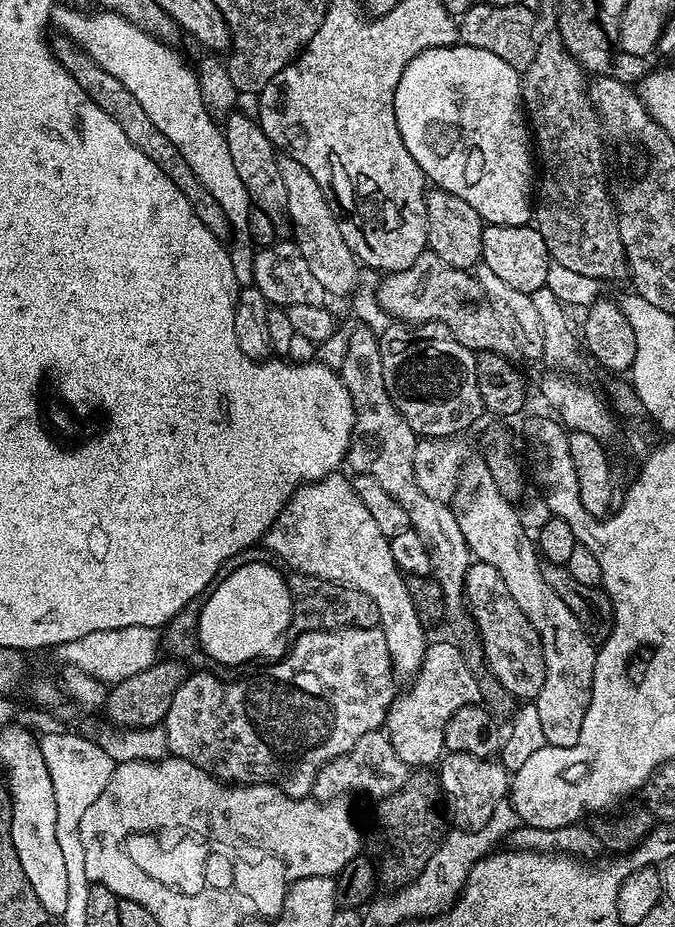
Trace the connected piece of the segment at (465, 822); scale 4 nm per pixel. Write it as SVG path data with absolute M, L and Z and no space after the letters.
M448 752L439 761L438 769L440 768L440 777L438 777L438 783L443 799L446 801L447 815L455 827L468 829L470 826L484 824L484 821L490 815L496 814L501 805L505 803L506 797L510 792L510 772L509 769L504 769L502 765L495 764L496 762L492 758L471 756L461 752Z

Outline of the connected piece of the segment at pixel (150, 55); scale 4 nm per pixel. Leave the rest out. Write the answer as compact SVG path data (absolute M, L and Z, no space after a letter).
M56 6L52 10L51 23L57 24L63 35L79 44L98 66L102 66L102 70L106 70L106 74L114 74L114 78L118 78L118 82L138 98L150 122L154 122L154 126L158 126L158 130L178 146L190 170L198 174L198 182L202 182L218 206L222 206L228 216L229 229L233 233L247 233L252 200L246 194L246 186L242 186L242 178L238 178L238 170L234 170L221 125L202 102L199 75L184 65L173 45L131 24L116 12L100 10L97 13L97 16L82 16L72 8Z

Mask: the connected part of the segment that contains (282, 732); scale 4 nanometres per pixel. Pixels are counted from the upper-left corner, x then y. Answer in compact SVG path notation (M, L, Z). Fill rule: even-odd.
M380 627L333 628L330 632L303 633L291 646L292 653L287 653L284 667L276 668L276 676L280 676L280 680L293 681L300 688L294 688L294 692L280 690L280 700L260 700L260 708L256 708L260 710L260 730L248 728L244 714L232 712L230 716L228 700L214 700L212 678L192 678L187 675L175 691L162 725L168 739L169 753L179 760L194 762L225 782L274 784L287 796L304 798L313 791L316 774L321 768L354 750L362 734L385 727L398 684L392 675L386 634Z

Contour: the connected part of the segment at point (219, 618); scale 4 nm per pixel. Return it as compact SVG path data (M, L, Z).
M246 566L228 578L222 588L214 586L201 605L197 628L206 648L214 654L212 662L233 668L261 659L268 642L290 626L286 621L290 597L289 588L264 566Z

